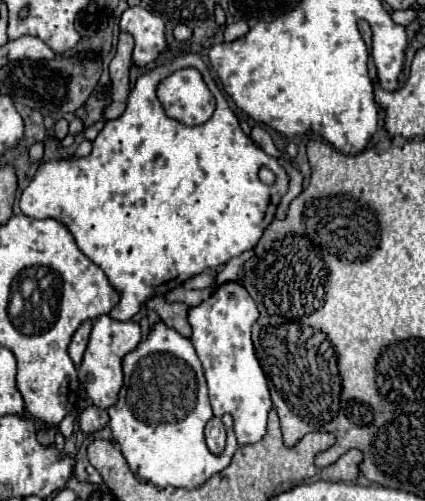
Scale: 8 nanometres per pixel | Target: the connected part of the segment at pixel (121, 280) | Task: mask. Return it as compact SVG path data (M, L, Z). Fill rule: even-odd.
M185 53L137 77L125 113L119 119L105 123L87 157L65 157L39 163L33 181L21 193L19 207L27 217L55 217L69 227L79 249L105 271L111 285L121 293L119 305L113 307L109 315L117 321L131 321L149 297L169 293L201 271L225 265L229 259L257 245L263 233L261 229L275 217L279 197L287 191L287 183L289 175L279 161L269 157L241 131L235 113L227 105L201 57ZM181 67L199 69L217 99L213 117L199 127L183 127L183 123L169 119L155 93L157 83ZM261 167L269 167L277 175L275 185L269 187L259 179L257 173Z

